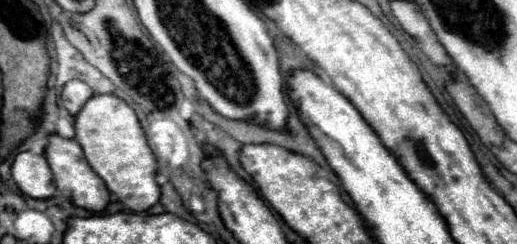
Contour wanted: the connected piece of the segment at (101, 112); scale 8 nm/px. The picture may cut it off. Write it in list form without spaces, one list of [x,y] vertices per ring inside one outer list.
[[[110,94],[92,96],[76,114],[76,142],[82,146],[92,170],[127,209],[145,212],[158,202],[160,186],[156,184],[156,158],[134,110],[124,100]]]

